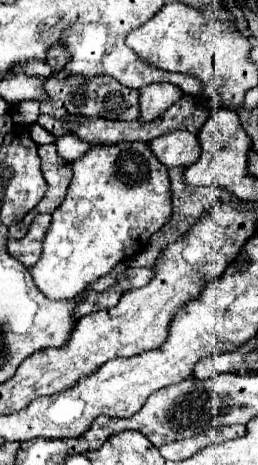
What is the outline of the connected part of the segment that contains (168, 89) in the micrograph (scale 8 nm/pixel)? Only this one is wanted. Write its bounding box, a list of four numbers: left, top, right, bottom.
[138,84,184,120]

